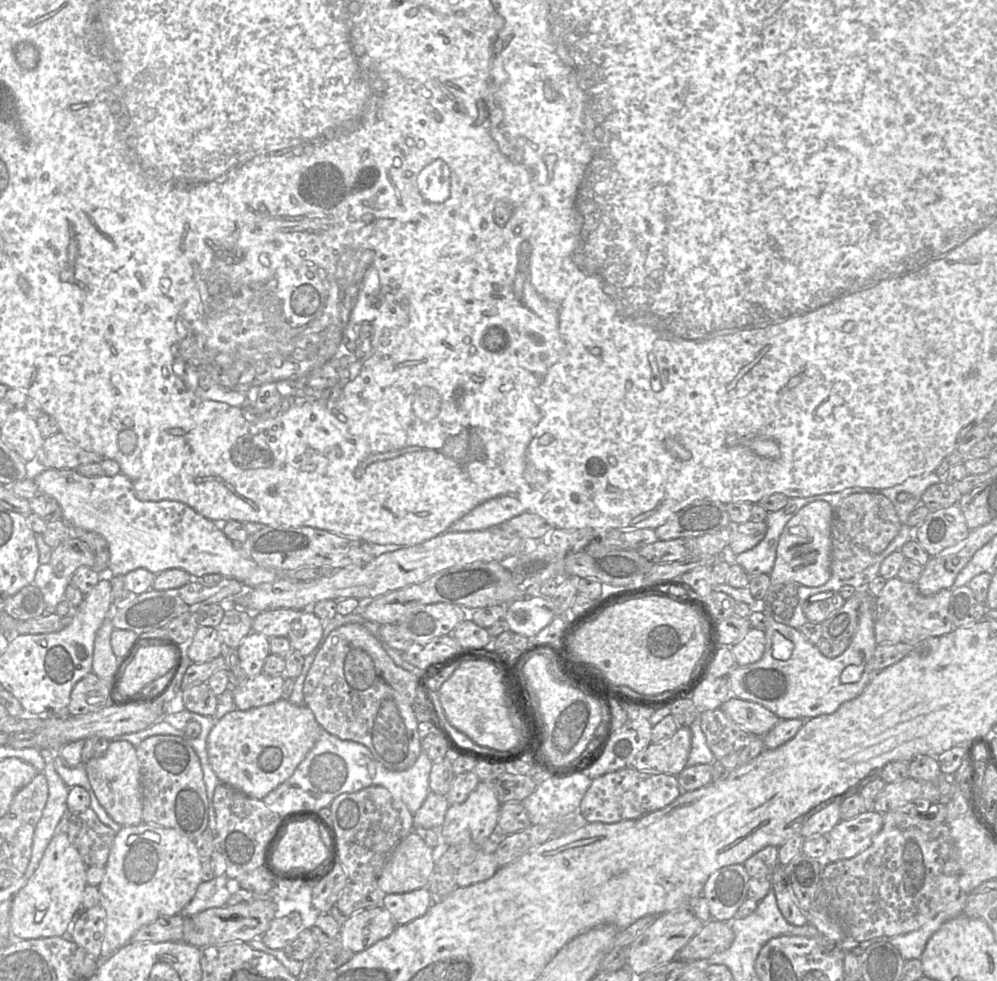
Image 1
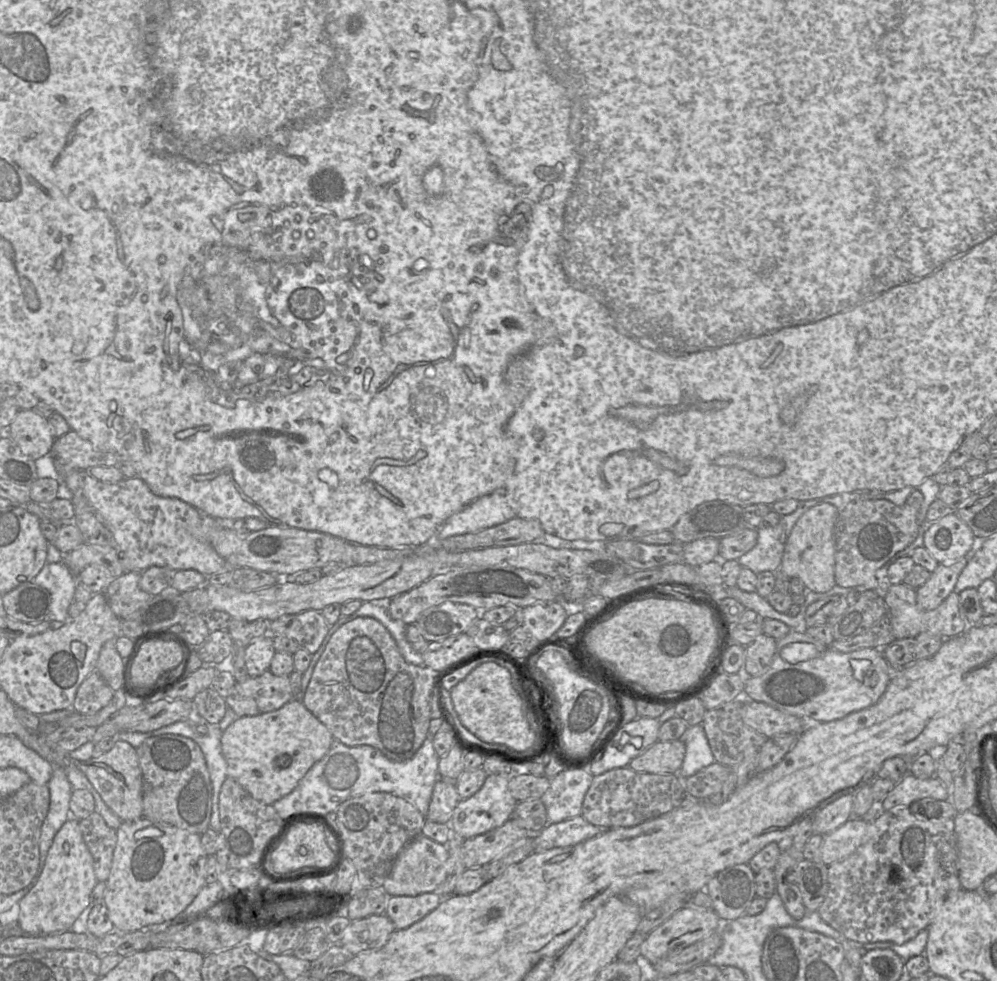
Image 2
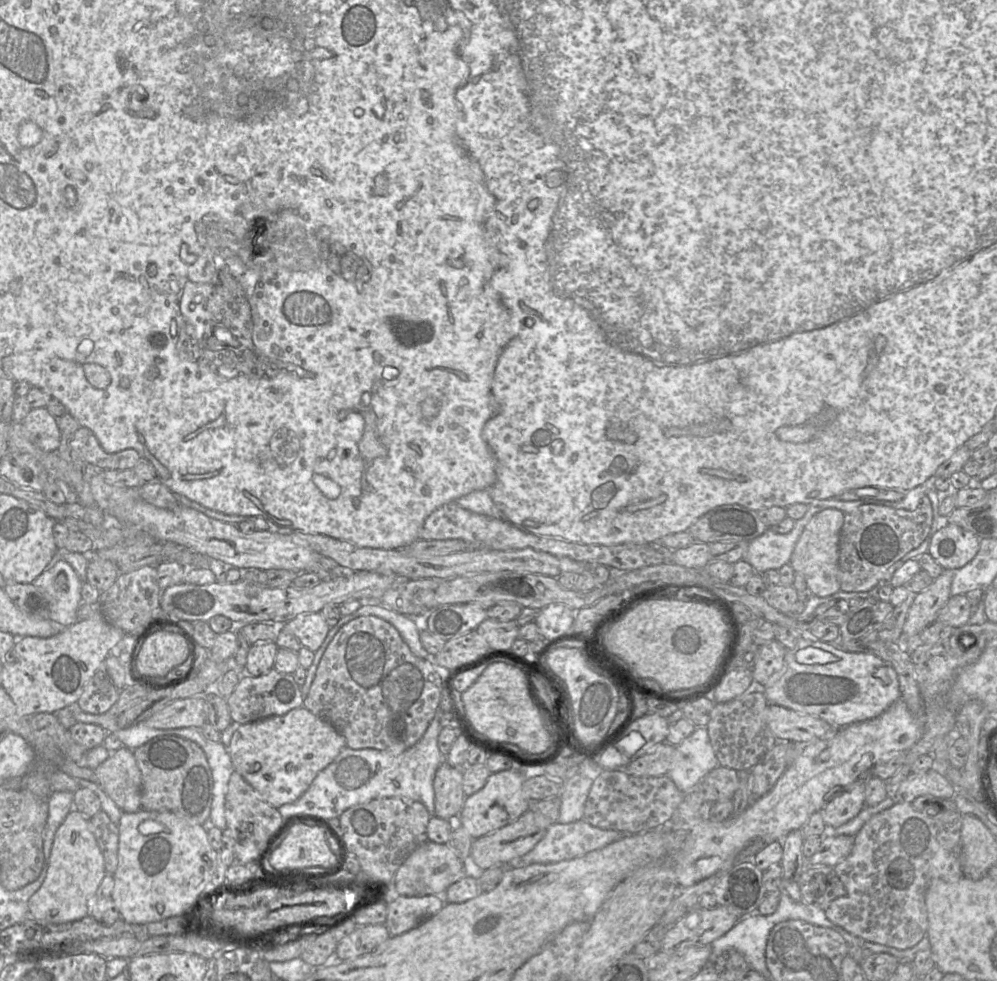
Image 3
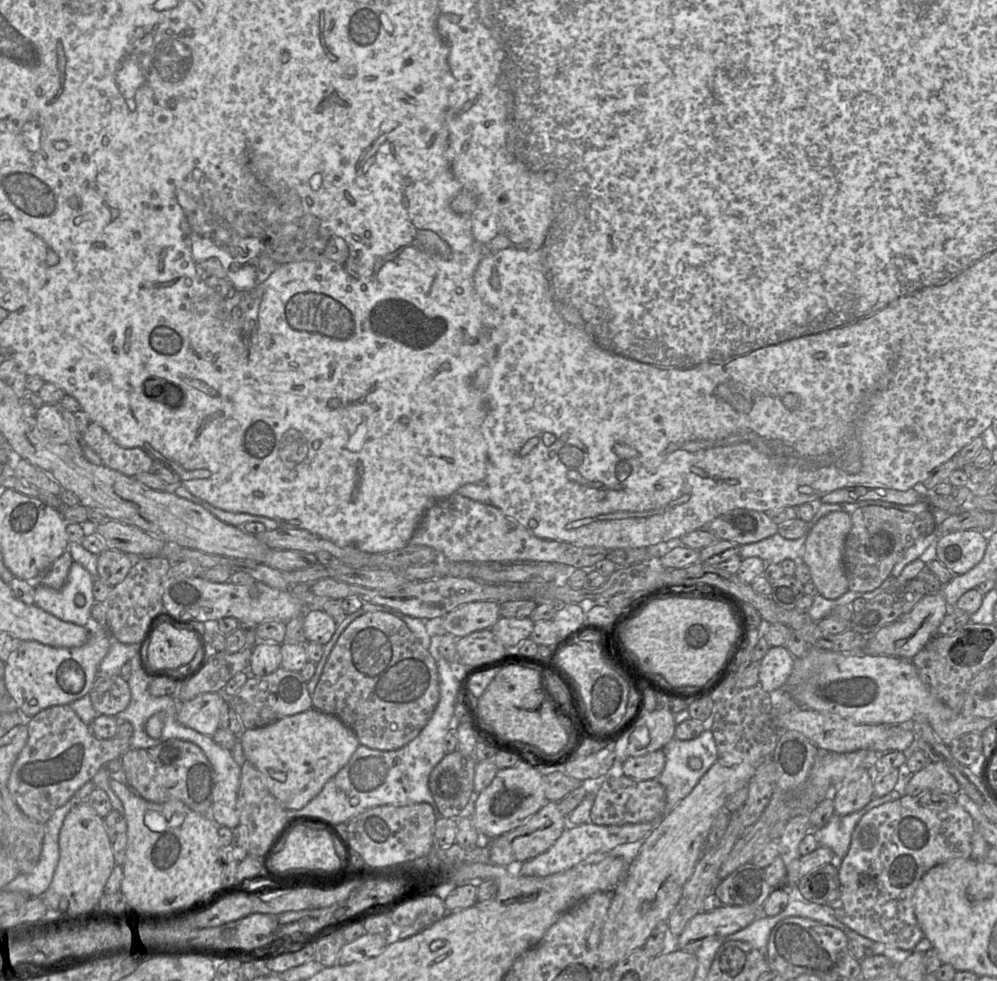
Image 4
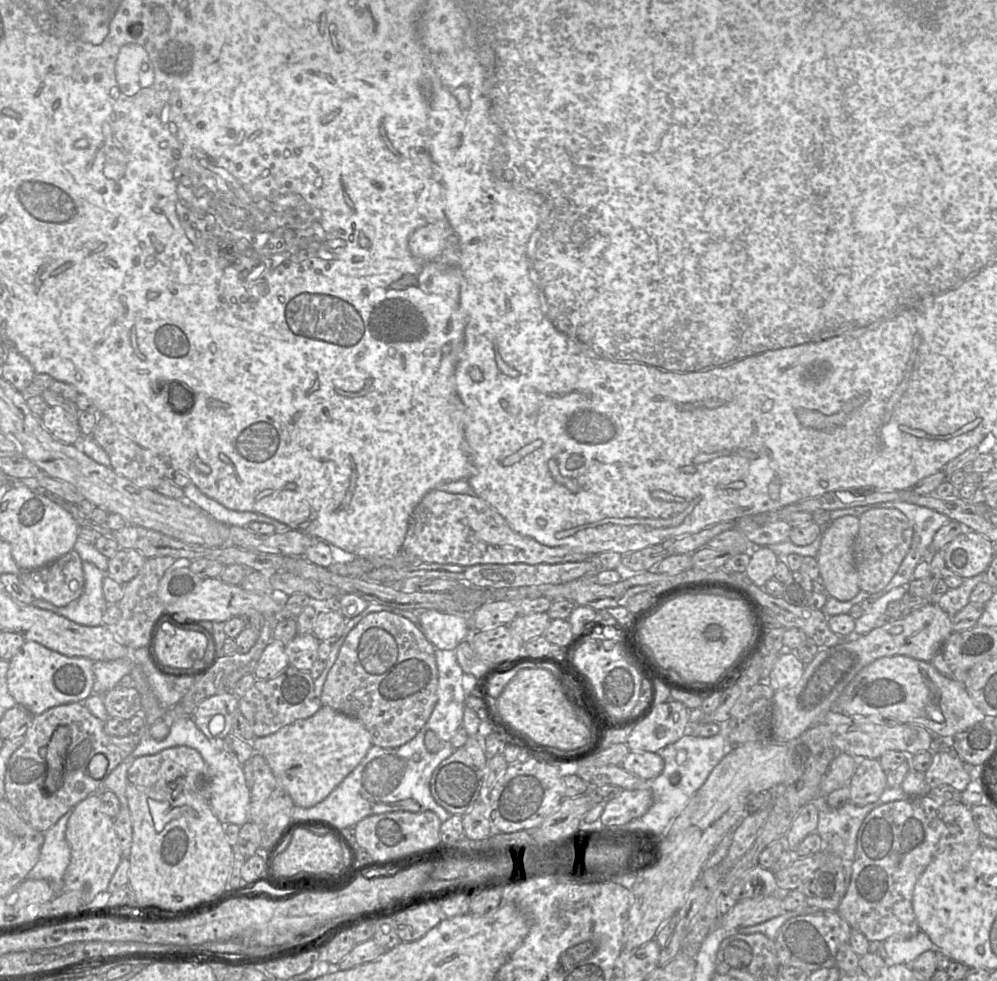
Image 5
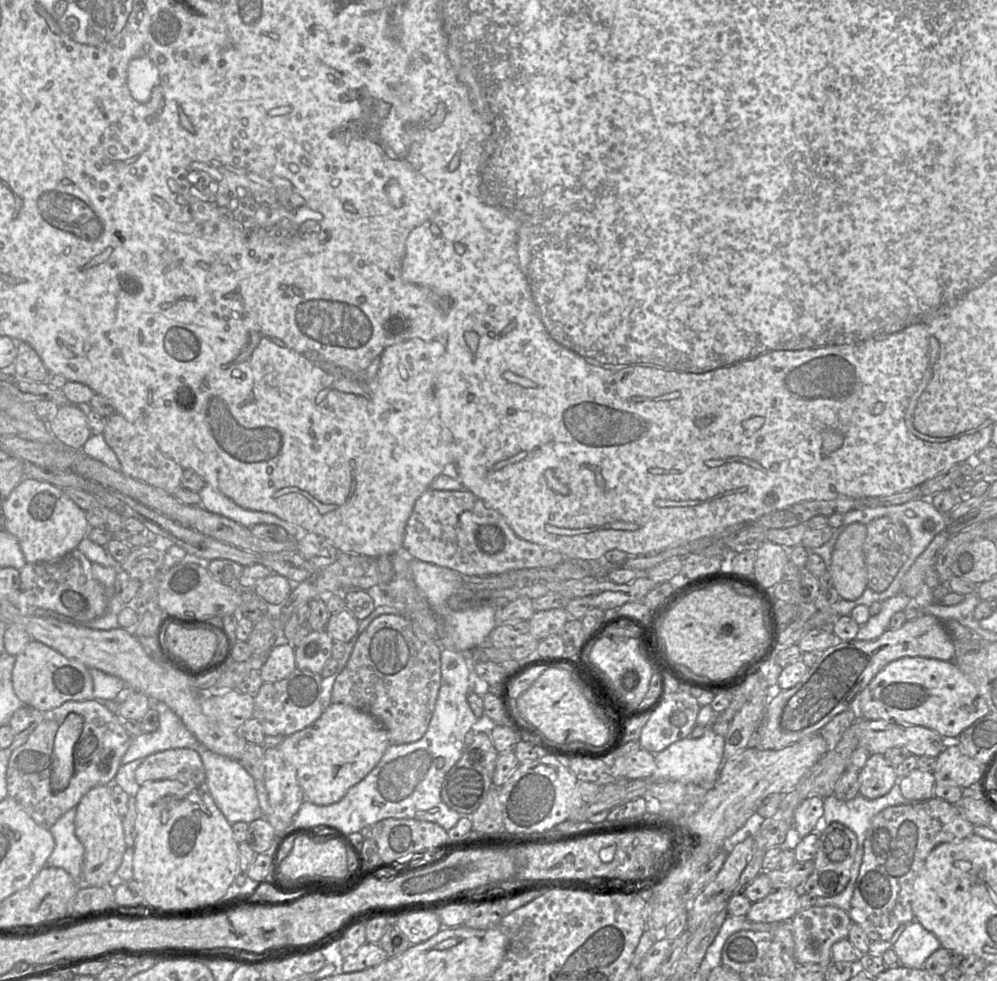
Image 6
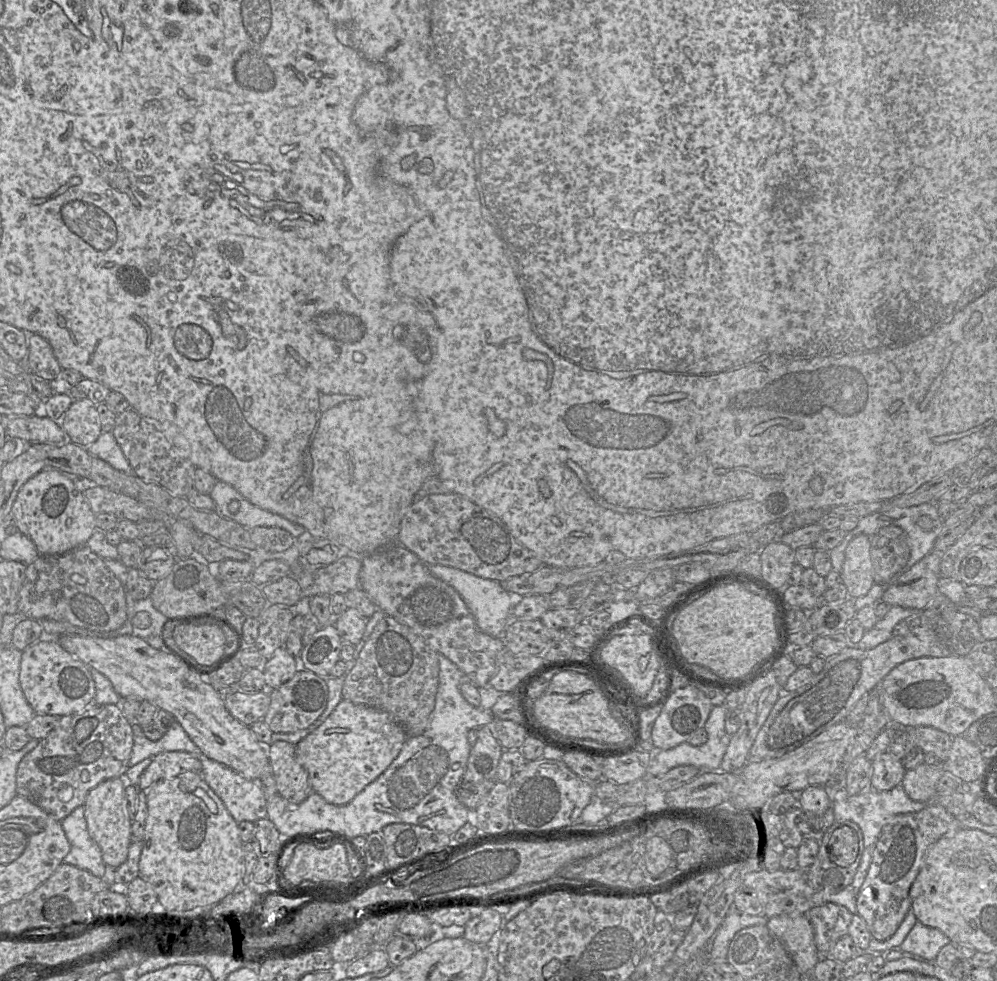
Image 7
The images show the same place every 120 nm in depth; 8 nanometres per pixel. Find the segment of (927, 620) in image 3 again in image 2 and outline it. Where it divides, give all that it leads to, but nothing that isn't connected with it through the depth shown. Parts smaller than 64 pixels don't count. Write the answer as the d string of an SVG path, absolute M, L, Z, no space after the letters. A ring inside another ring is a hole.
M965 556L948 565L939 564L928 581L916 589L918 606L925 611L936 609L953 592L967 562L968 556Z

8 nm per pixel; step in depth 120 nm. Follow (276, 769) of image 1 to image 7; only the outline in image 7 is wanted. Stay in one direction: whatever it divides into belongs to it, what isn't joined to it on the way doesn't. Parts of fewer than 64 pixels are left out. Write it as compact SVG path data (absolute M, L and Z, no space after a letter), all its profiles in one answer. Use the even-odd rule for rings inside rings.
M342 699L317 729L295 745L295 750L298 762L308 773L313 792L328 803L345 805L390 766L399 755L407 738L403 728L390 713Z

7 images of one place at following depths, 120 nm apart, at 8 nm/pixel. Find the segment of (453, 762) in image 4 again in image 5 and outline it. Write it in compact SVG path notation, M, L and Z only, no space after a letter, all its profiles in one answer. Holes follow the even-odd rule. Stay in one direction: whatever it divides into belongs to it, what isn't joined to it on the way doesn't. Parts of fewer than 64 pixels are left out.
M479 735L469 737L467 742L462 747L455 749L452 755L442 761L432 774L430 780L431 794L434 800L452 815L464 815L472 808L479 796L488 761L484 749L484 739L483 736Z

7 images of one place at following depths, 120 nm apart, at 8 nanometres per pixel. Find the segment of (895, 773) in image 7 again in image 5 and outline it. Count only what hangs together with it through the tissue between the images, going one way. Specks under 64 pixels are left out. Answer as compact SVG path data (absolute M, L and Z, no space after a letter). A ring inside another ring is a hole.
M853 756L856 770L848 782L849 802L864 806L876 802L887 787L886 771L878 759Z

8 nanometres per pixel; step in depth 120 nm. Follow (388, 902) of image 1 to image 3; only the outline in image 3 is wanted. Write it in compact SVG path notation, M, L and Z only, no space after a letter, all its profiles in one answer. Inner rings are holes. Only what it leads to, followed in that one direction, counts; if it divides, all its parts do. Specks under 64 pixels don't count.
M436 895L399 896L387 904L385 925L391 936L401 935L421 925L443 907L444 903Z

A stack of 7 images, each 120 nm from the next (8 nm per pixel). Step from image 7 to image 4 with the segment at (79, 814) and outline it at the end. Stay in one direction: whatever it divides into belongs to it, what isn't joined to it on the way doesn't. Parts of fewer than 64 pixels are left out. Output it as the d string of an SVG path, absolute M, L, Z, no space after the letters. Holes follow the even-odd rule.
M72 801L57 808L44 824L45 833L40 859L29 873L20 873L2 890L25 892L30 898L41 897L48 889L59 861L58 838L66 815L73 808Z

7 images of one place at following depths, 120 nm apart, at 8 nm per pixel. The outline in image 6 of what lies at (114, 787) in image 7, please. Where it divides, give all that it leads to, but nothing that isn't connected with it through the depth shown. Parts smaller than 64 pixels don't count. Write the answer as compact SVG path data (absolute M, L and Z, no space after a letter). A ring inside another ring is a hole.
M99 785L89 790L75 807L75 834L84 846L82 883L102 887L119 868L126 851L122 817L114 809L111 785Z

